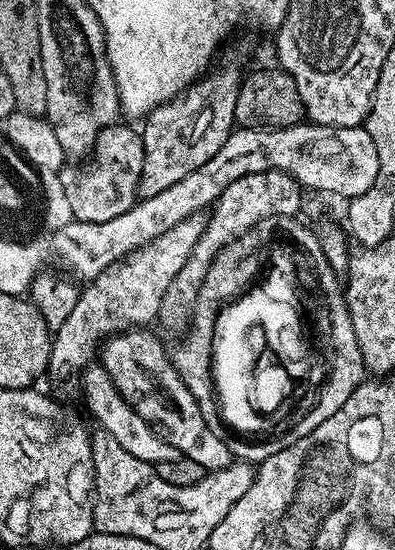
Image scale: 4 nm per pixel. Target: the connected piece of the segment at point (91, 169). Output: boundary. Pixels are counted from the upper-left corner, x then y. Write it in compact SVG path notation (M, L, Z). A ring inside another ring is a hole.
M123 123L109 125L96 139L88 160L79 169L63 168L60 176L63 181L65 194L68 195L69 204L72 207L72 215L76 221L88 223L108 223L116 219L116 215L124 215L124 211L131 209L139 200L138 184L140 173L144 171L144 147L142 146L142 134L137 128L129 129Z

